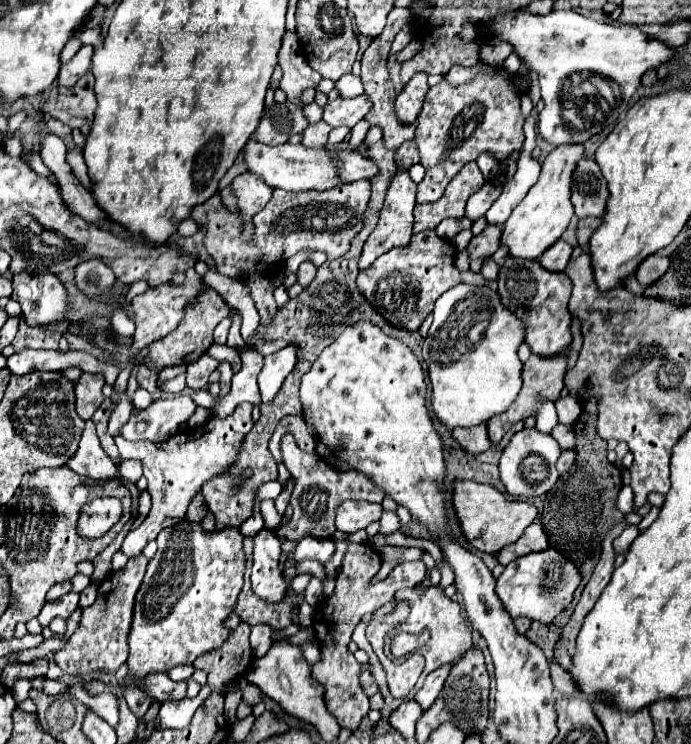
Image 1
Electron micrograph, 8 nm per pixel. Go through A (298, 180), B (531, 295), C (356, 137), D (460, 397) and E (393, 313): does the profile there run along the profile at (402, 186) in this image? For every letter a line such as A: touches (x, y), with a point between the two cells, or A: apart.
A: apart
B: apart
C: apart
D: apart
E: touches (388, 251)

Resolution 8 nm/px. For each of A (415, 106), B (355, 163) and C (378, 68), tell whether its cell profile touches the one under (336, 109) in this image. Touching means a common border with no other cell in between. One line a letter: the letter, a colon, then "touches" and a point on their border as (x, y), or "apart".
A: apart
B: apart
C: touches (372, 104)

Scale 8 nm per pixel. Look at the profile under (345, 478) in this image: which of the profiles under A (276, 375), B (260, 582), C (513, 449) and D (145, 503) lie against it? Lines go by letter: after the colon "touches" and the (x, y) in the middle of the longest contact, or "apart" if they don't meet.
A: apart
B: touches (277, 536)
C: apart
D: apart

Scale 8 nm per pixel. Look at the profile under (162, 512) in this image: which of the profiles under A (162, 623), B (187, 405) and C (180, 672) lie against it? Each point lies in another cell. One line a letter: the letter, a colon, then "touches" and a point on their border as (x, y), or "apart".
A: touches (168, 527)
B: touches (147, 440)
C: apart

